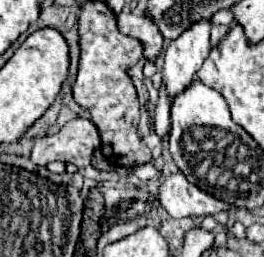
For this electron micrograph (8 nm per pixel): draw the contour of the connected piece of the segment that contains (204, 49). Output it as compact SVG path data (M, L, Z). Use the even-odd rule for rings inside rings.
M201 19L169 43L163 65L163 81L167 85L169 97L179 95L195 79L199 67L211 51L209 31L211 21Z

